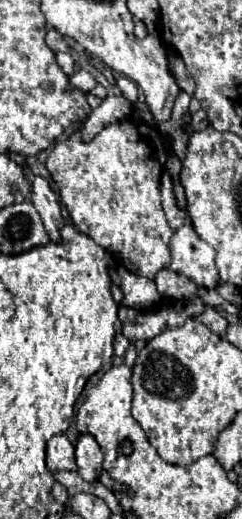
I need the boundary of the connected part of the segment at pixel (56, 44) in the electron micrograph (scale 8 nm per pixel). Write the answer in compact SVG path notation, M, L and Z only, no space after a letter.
M49 28L49 30L47 30L45 42L47 42L47 46L49 46L53 52L67 52L67 50L69 50L67 42L63 40L63 36L61 36L55 28Z

